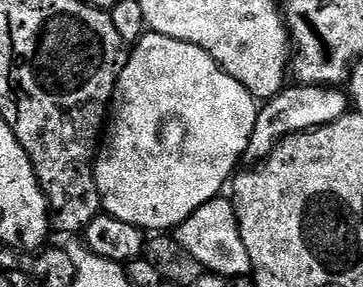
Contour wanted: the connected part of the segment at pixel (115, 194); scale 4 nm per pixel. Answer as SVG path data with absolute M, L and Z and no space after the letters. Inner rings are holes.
M147 31L145 36L138 39L138 43L129 49L126 65L118 79L118 85L114 87L114 99L112 111L108 116L108 127L104 132L97 157L94 162L94 177L98 193L102 199L102 212L118 218L121 222L131 223L150 234L166 234L178 227L200 210L204 202L219 199L222 187L231 183L235 175L238 163L243 163L246 147L252 138L252 126L256 126L259 101L236 78L232 78L216 61L211 58L200 46L192 46L192 42L180 42L176 38L168 38L164 34L156 34Z

